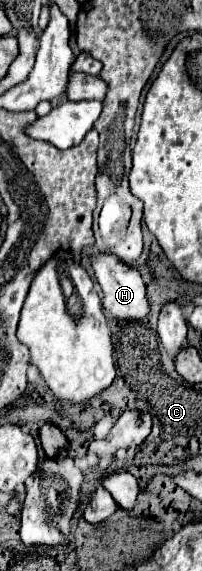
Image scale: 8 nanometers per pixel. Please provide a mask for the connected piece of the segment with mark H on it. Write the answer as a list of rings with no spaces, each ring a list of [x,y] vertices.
[[[94,253],[94,255],[90,255],[90,261],[92,261],[96,281],[104,293],[102,303],[110,315],[114,315],[118,319],[142,319],[148,315],[150,307],[146,301],[146,285],[144,285],[140,271],[136,267],[126,265],[124,261],[120,261],[112,253]]]

